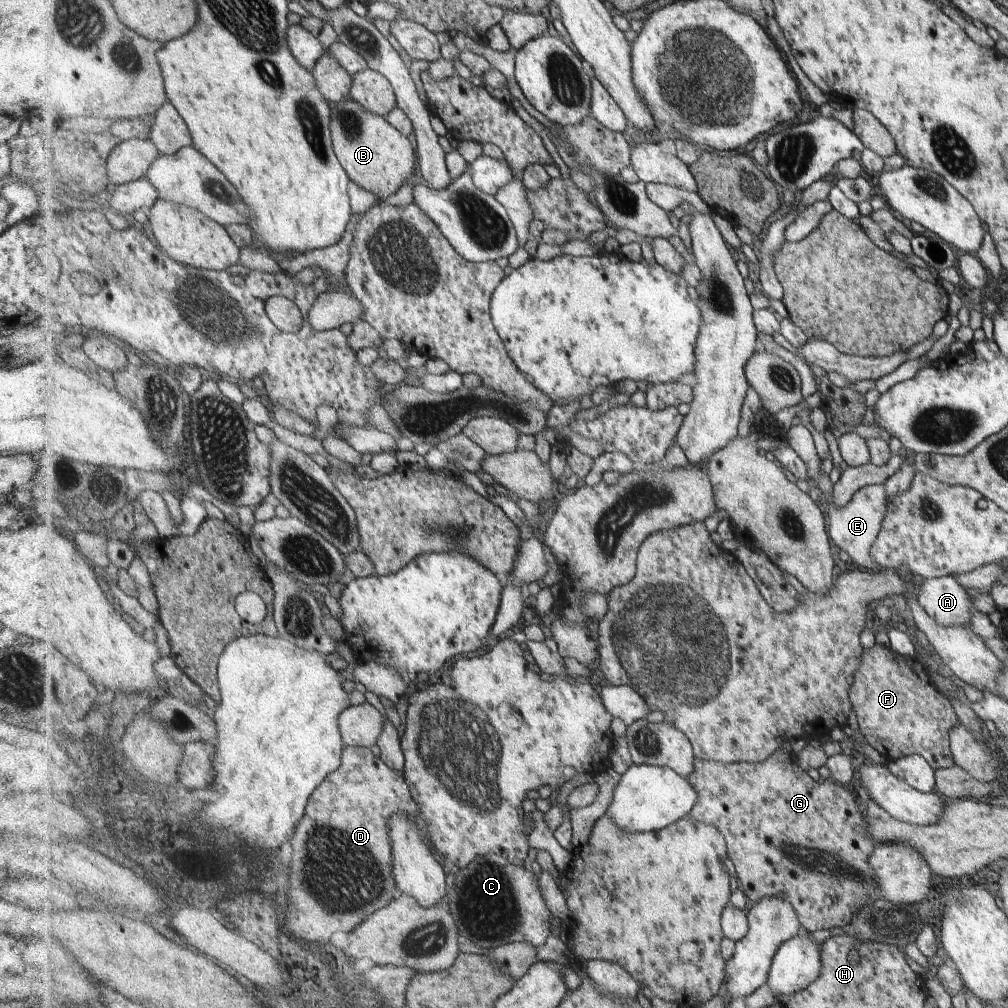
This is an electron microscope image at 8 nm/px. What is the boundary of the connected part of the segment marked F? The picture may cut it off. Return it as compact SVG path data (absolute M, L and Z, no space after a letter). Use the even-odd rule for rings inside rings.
M876 644L863 651L861 668L855 672L851 700L859 730L867 743L887 762L905 755L919 755L932 769L949 768L949 732L958 722L950 701L931 684L915 658L903 658L890 648Z

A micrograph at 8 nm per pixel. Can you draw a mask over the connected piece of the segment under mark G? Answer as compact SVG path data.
M779 748L774 755L771 755L763 762L747 762L741 761L737 763L721 763L713 759L696 757L694 762L693 774L689 777L691 784L699 790L699 804L695 804L691 814L695 820L705 824L713 824L723 832L726 837L728 846L728 856L735 866L737 872L737 880L739 888L749 898L751 904L757 904L762 897L765 896L787 896L791 900L791 904L795 904L795 910L802 920L802 928L807 931L823 930L830 928L839 928L851 922L853 915L857 918L861 906L865 904L873 904L877 898L882 898L883 892L879 890L878 877L875 876L875 868L871 868L871 855L874 854L875 848L878 847L878 841L871 836L867 824L866 810L859 810L855 794L845 785L839 784L838 781L828 778L826 780L813 780L807 772L801 770L799 766L793 764L793 758L789 754L781 754L784 752Z

